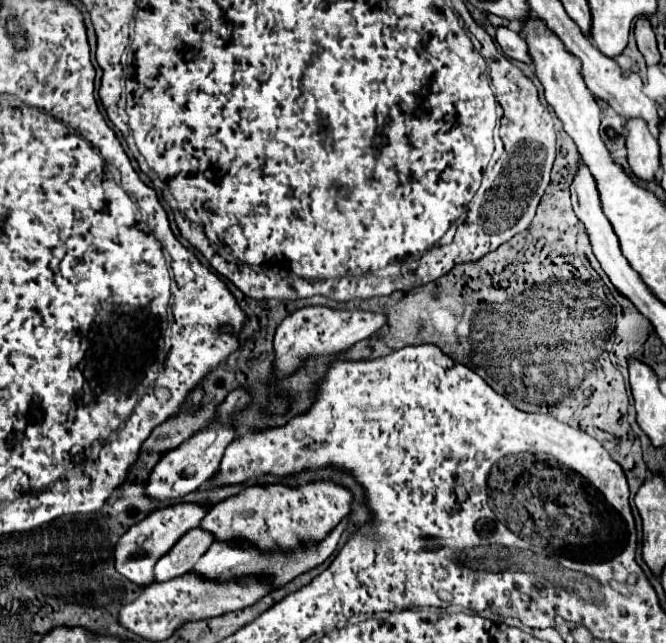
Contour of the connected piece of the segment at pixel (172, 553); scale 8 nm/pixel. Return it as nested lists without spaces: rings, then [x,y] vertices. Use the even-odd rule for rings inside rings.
[[[191,528],[191,532],[185,532],[179,542],[155,566],[155,580],[163,582],[189,572],[207,552],[213,540],[215,536],[211,536],[211,532],[203,532],[203,528]]]

